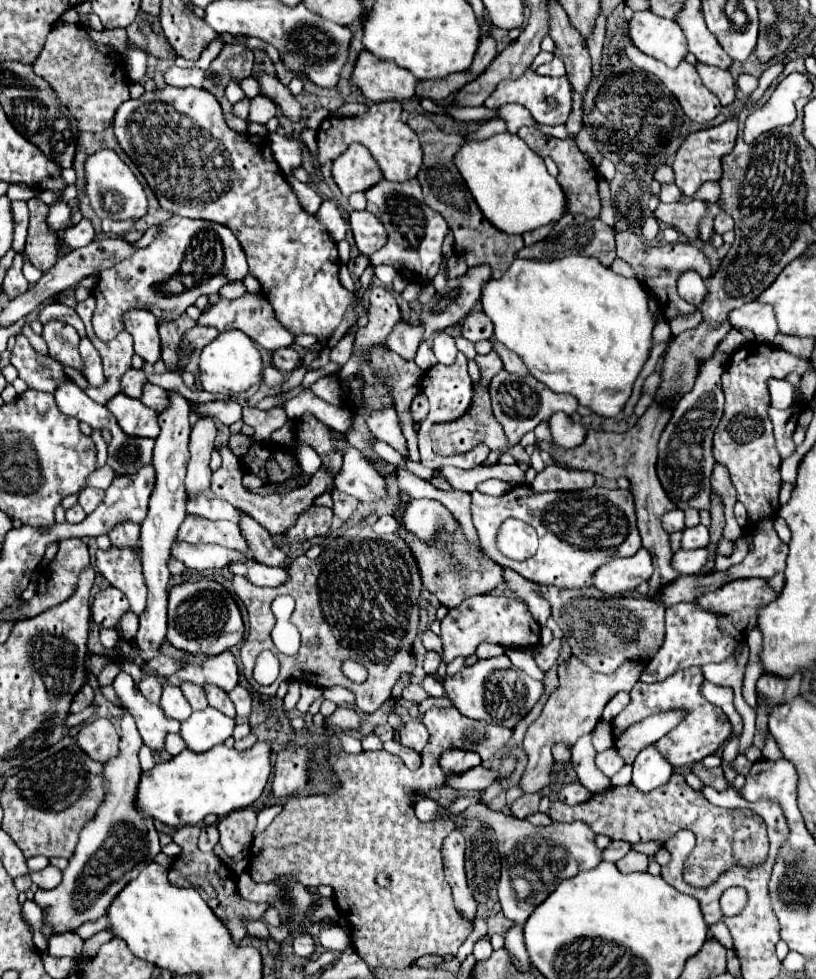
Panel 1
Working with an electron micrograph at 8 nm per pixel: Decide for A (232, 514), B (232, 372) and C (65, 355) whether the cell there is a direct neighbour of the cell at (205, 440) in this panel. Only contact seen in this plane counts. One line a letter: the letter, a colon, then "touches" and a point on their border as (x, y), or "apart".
A: touches (198, 494)
B: apart
C: apart

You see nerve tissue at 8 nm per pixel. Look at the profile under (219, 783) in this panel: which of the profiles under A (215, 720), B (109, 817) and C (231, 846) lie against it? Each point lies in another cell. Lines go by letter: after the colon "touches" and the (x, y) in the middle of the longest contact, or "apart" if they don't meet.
A: touches (204, 750)
B: touches (134, 796)
C: touches (236, 810)

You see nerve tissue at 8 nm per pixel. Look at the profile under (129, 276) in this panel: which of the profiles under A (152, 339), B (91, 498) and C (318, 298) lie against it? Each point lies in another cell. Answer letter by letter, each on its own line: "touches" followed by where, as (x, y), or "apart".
A: touches (135, 309)
B: apart
C: touches (227, 228)

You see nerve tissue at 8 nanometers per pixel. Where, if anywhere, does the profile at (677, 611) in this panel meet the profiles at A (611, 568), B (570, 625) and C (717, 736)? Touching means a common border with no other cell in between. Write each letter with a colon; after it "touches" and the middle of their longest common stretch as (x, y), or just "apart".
A: apart
B: touches (663, 639)
C: touches (670, 674)

